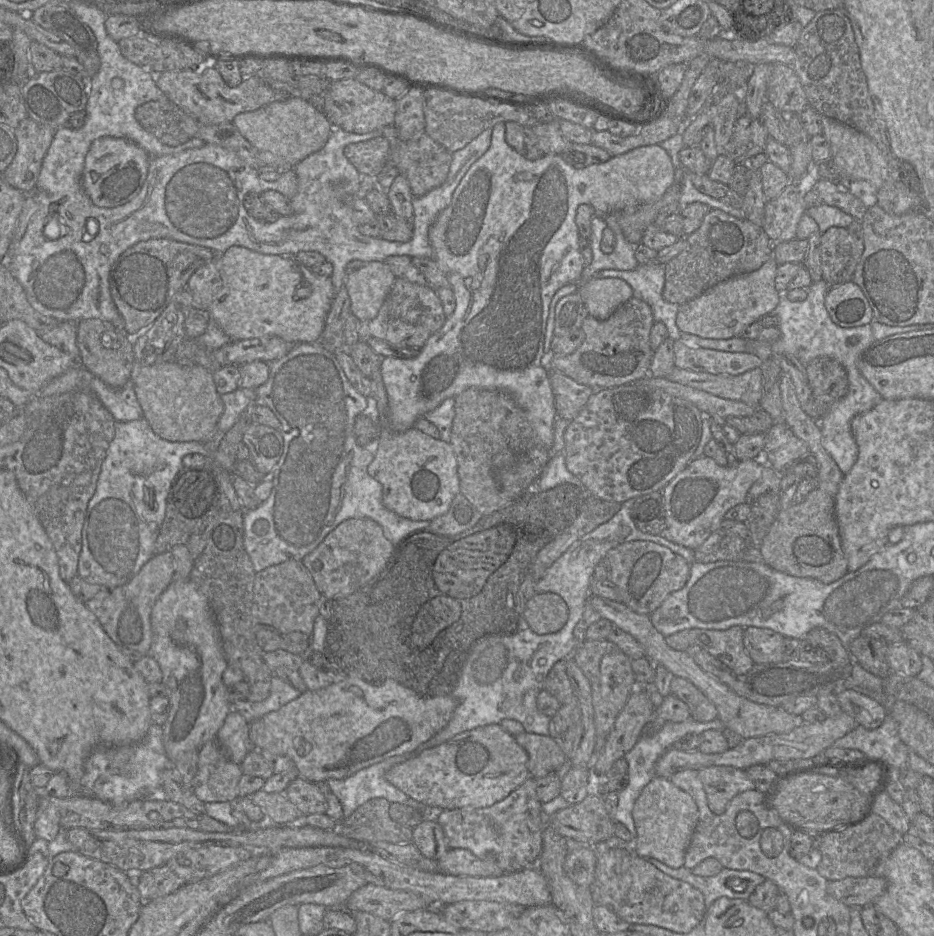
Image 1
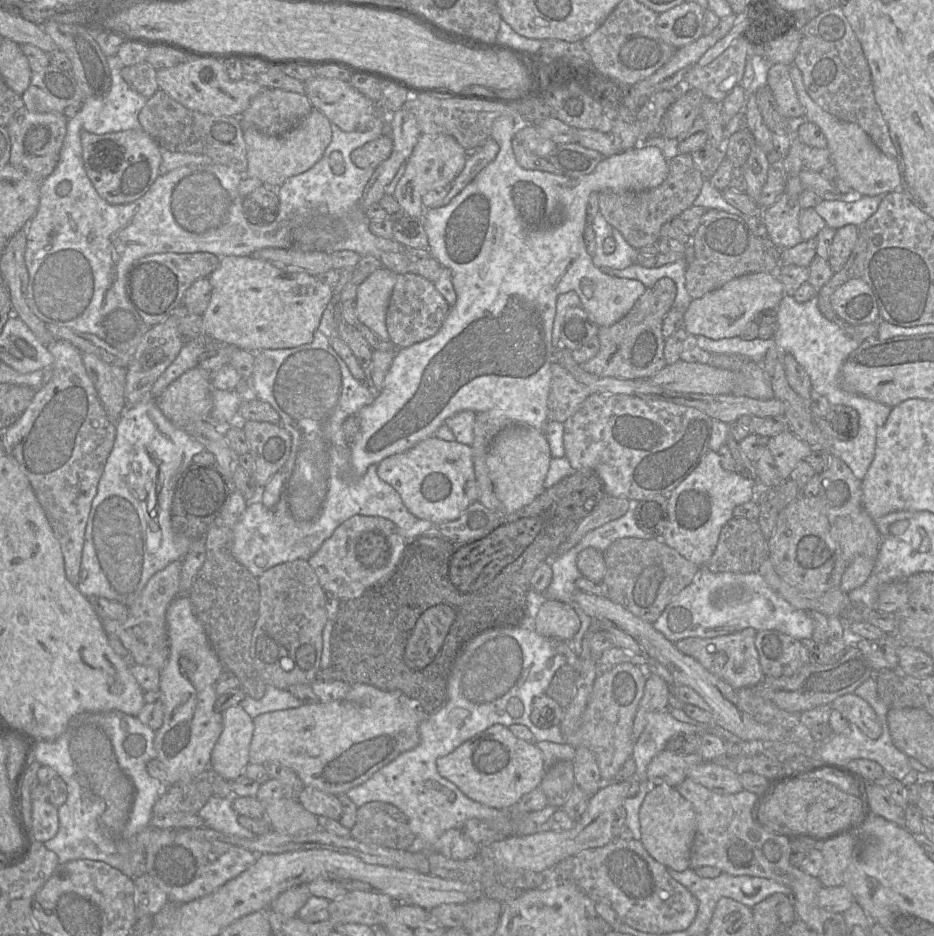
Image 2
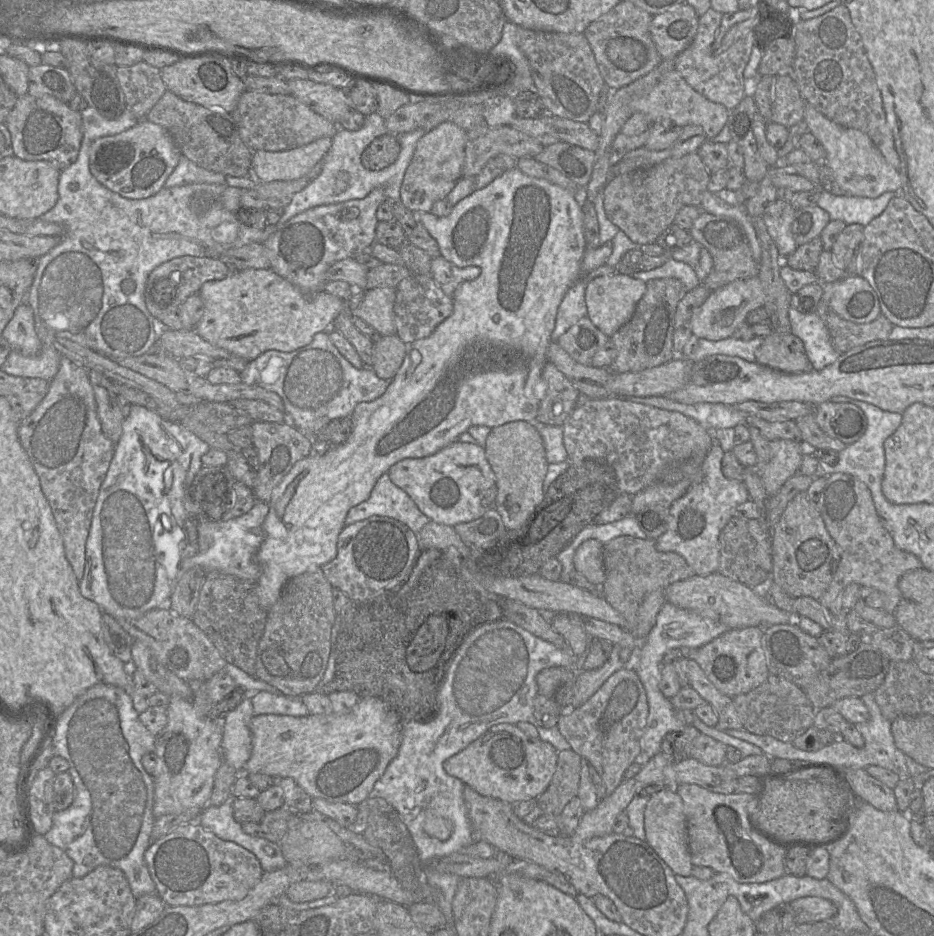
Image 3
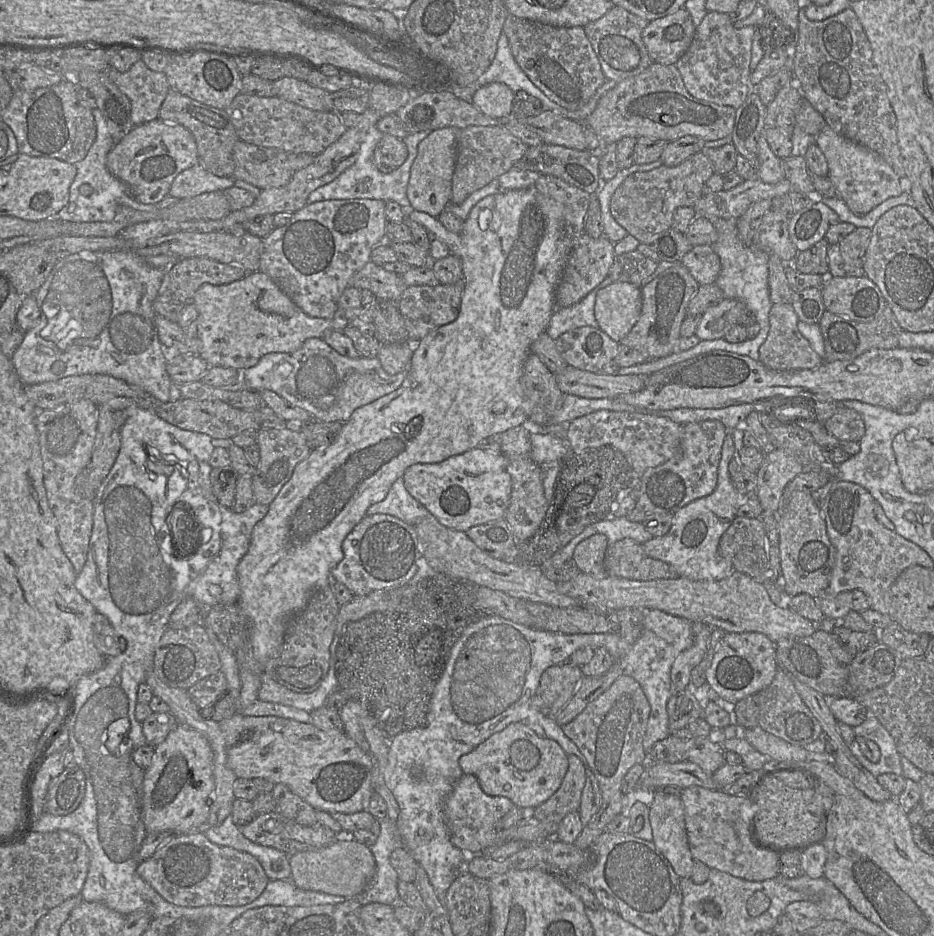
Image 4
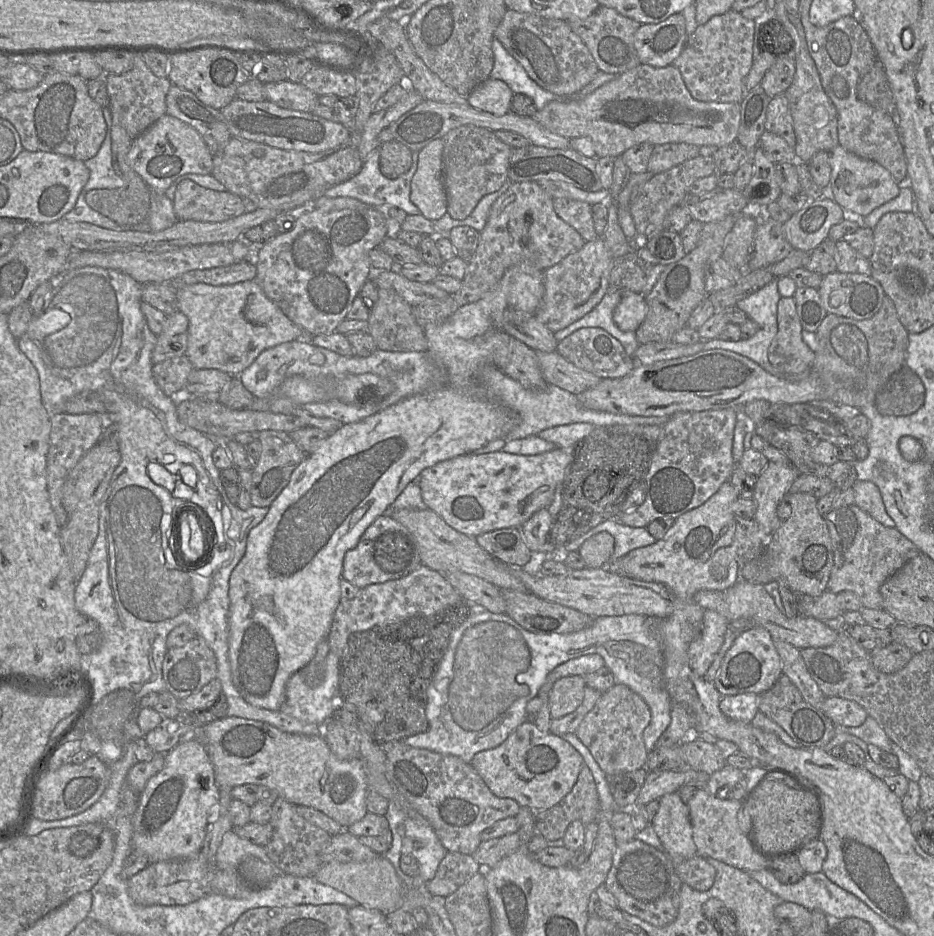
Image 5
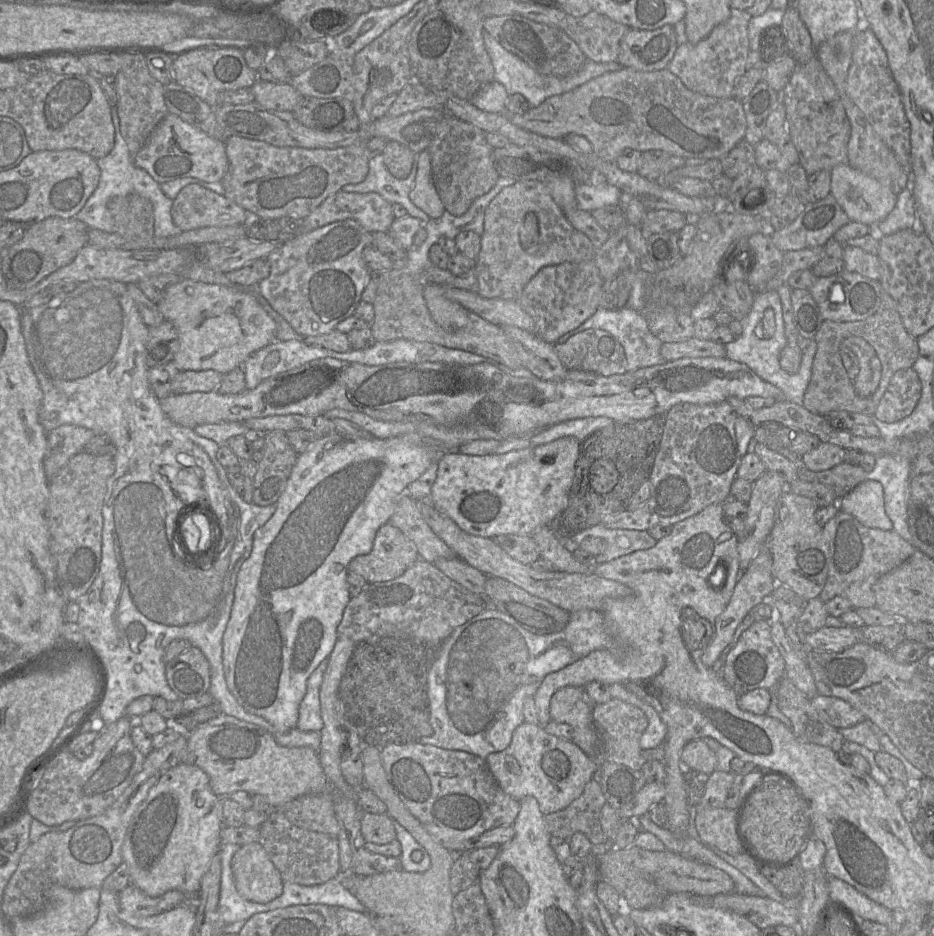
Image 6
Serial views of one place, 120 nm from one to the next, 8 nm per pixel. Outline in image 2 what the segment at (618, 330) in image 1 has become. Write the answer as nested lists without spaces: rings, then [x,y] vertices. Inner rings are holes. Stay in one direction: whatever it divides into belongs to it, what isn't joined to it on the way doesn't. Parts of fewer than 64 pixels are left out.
[[[661,278],[652,287],[646,288],[622,319],[611,326],[599,327],[599,351],[592,359],[580,364],[581,367],[600,377],[650,379],[667,365],[664,358],[666,338],[662,334],[662,323],[665,314],[673,307],[676,294],[676,284],[670,278]]]

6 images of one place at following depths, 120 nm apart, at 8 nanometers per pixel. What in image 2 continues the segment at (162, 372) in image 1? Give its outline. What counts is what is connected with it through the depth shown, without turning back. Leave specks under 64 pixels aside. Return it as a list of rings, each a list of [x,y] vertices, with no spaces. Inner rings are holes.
[[[199,367],[186,371],[154,399],[156,405],[169,421],[181,429],[190,421],[208,420],[213,404],[211,376]]]

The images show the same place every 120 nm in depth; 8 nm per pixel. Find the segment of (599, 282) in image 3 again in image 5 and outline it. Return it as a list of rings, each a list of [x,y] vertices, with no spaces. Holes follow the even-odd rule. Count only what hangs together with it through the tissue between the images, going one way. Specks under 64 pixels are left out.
[[[626,291],[613,312],[613,320],[622,331],[636,331],[647,313],[647,304],[642,293]]]

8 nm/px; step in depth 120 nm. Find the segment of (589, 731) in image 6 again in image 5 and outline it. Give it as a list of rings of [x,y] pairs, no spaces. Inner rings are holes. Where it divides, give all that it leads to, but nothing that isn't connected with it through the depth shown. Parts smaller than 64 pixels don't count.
[[[573,675],[558,679],[549,693],[552,719],[574,712],[582,703],[586,682],[583,676]]]

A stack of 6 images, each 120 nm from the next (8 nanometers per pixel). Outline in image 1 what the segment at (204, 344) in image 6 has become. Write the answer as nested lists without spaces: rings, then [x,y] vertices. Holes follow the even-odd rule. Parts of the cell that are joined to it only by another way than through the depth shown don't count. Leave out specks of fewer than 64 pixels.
[[[232,246],[217,256],[222,287],[215,295],[208,312],[231,341],[266,336],[277,336],[291,344],[318,341],[335,298],[331,277],[313,273],[294,256],[261,254],[241,246]]]

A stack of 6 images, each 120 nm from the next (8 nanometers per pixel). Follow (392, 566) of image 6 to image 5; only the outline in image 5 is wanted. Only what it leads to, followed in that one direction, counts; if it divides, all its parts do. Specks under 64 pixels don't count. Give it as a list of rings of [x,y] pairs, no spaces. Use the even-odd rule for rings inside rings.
[[[384,514],[377,517],[364,531],[357,545],[345,553],[342,578],[362,589],[371,584],[402,578],[421,564],[412,533],[390,515]]]

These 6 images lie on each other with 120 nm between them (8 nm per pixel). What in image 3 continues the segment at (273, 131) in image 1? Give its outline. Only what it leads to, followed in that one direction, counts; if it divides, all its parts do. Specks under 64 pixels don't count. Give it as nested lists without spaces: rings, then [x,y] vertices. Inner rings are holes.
[[[324,137],[292,150],[254,151],[251,156],[251,173],[262,183],[299,179],[324,158],[331,145],[332,138]]]

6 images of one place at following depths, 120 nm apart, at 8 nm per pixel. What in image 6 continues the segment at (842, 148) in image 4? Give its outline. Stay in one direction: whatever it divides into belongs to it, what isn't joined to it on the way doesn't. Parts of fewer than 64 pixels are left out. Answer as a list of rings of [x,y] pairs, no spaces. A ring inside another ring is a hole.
[[[848,163],[839,164],[831,169],[831,191],[850,221],[877,226],[894,209],[897,203],[895,195],[888,187],[878,180],[852,168]]]

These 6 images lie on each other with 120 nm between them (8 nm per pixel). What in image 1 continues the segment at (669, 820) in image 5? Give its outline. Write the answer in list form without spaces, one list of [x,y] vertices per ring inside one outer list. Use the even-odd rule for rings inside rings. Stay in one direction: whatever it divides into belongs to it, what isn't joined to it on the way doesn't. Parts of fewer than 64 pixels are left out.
[[[654,776],[644,787],[632,812],[637,836],[633,850],[642,858],[654,858],[678,869],[684,866],[685,853],[696,828],[699,811],[694,799],[670,779]]]

